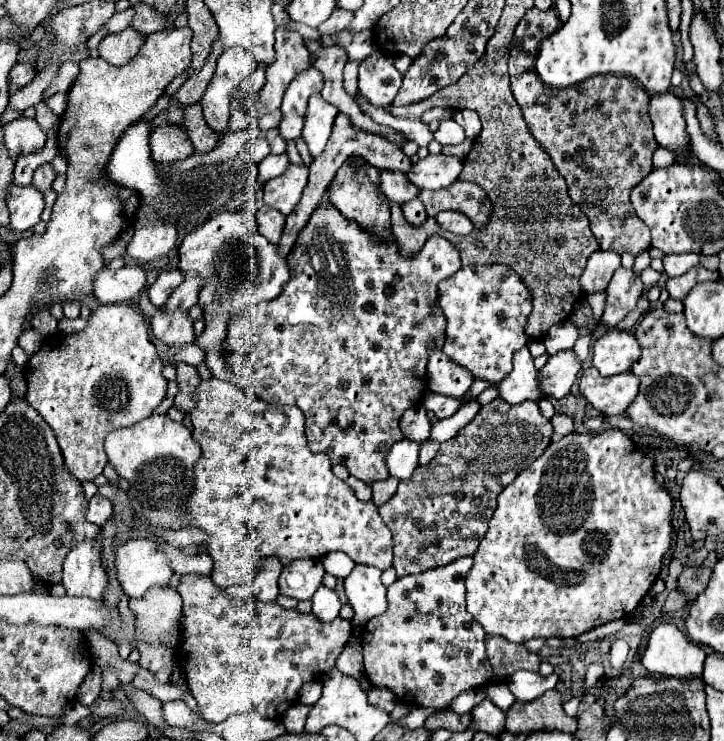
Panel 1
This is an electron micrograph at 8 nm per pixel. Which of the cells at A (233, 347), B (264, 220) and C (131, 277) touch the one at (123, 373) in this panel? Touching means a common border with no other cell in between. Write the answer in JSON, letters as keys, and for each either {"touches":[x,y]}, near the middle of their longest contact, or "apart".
{"A":"apart","B":"apart","C":{"touches":[113,304]}}

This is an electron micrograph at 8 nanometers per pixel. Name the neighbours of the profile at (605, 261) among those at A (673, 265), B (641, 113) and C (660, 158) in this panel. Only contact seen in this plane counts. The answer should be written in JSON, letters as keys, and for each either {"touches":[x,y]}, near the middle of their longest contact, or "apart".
{"A":"apart","B":{"touches":[610,250]},"C":"apart"}

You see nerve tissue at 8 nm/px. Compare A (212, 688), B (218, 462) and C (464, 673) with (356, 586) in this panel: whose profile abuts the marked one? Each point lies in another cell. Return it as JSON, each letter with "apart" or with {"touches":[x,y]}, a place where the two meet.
{"A":{"touches":[352,626]},"B":{"touches":[370,565]},"C":{"touches":[377,615]}}

